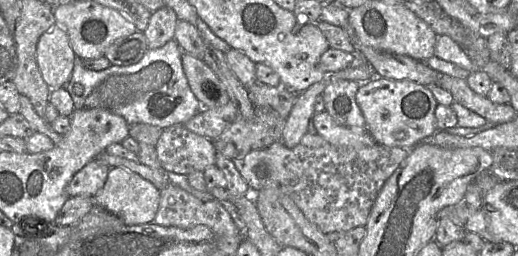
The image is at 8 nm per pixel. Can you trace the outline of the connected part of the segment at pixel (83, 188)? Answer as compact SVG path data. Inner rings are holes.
M94 158L76 172L66 187L70 197L94 196L107 179L110 166Z

